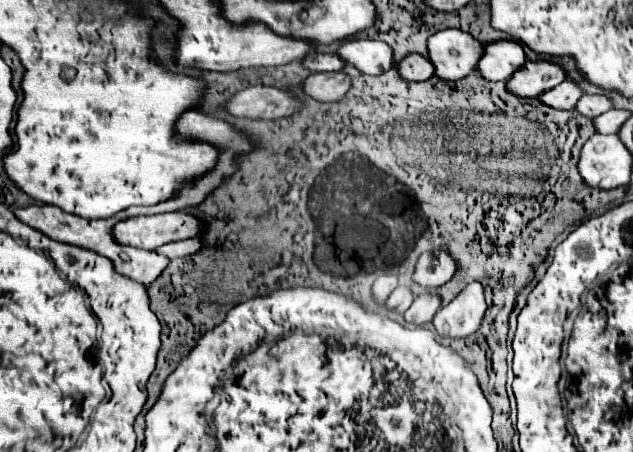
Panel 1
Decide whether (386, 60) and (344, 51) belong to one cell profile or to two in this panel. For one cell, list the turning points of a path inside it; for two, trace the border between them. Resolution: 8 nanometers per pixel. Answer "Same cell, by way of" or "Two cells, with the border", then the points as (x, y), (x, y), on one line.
Same cell, by way of (365, 58)

